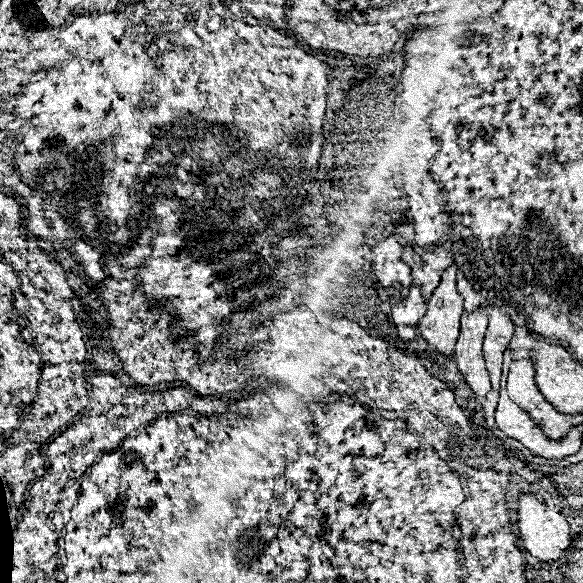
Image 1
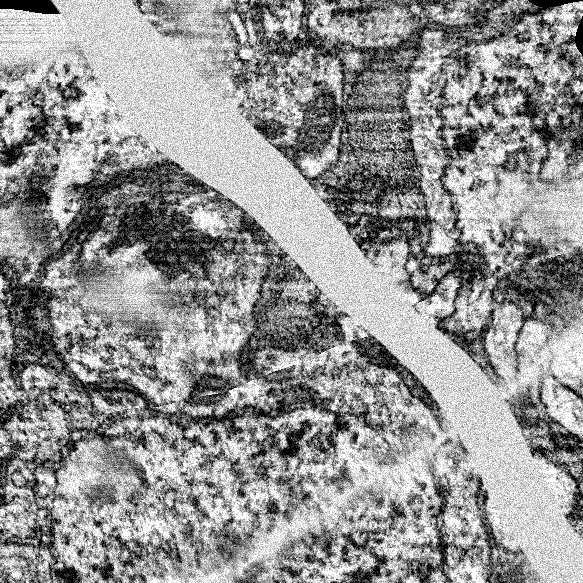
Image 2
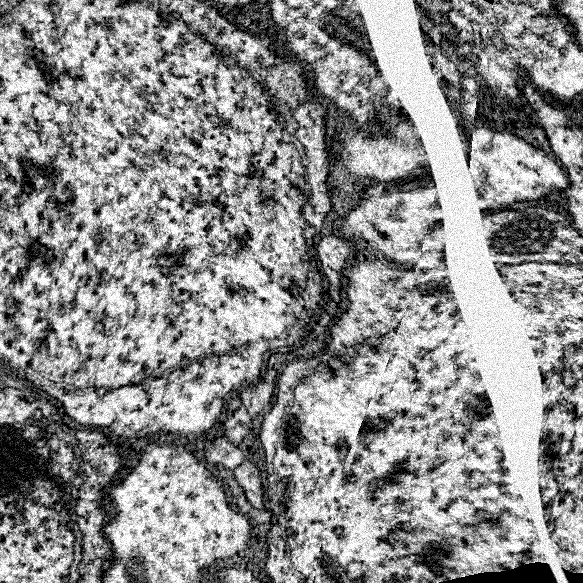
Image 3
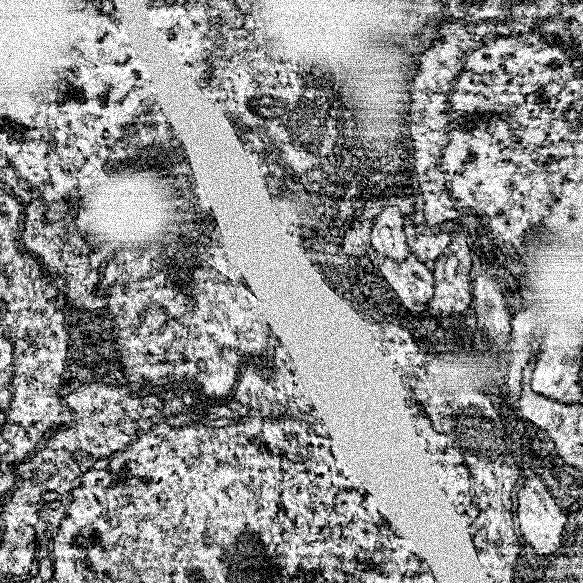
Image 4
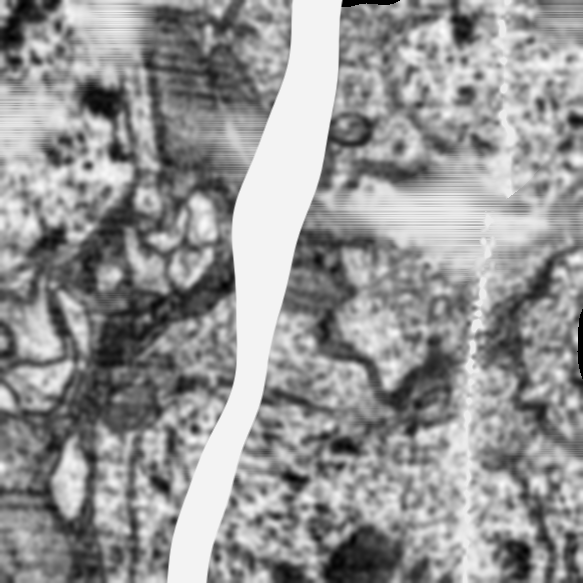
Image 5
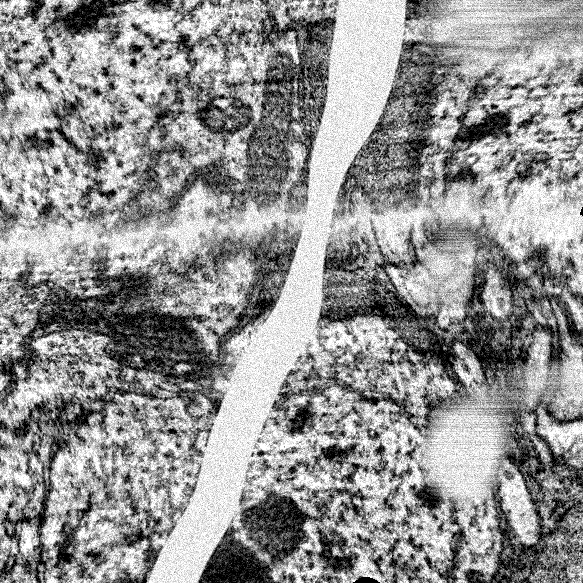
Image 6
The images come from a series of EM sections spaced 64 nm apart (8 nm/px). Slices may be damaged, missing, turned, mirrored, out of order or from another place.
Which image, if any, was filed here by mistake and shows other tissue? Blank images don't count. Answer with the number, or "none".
3

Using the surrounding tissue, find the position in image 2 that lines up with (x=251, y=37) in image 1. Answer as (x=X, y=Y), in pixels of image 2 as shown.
(x=281, y=50)

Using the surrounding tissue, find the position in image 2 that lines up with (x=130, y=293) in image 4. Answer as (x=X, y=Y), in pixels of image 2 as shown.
(x=74, y=292)

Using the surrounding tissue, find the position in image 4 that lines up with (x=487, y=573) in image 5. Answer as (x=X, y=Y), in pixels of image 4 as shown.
(x=117, y=563)

